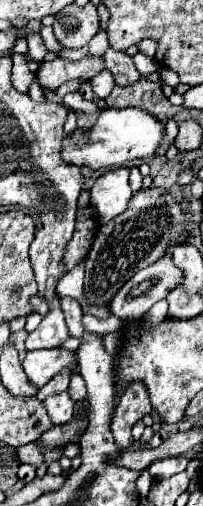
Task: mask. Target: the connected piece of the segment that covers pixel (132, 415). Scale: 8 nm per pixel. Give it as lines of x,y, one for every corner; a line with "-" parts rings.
131,383
129,389
121,395
113,421
111,421
111,431
113,431
115,443
121,449
131,449
131,445
133,445
132,427
139,419
143,419
147,415
147,407
151,407
147,389
143,387
143,383

